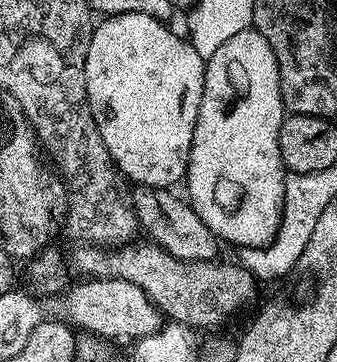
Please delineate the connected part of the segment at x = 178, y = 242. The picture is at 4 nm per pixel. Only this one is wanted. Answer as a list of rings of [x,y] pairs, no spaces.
[[[155,187],[135,188],[136,192],[130,195],[130,206],[132,212],[136,214],[136,221],[141,232],[144,231],[151,242],[156,243],[162,249],[166,249],[166,253],[170,253],[170,257],[178,257],[182,261],[190,261],[191,263],[211,263],[217,258],[216,255],[222,248],[221,240],[216,238],[215,233],[206,225],[206,221],[202,221],[202,217],[198,217],[196,210],[192,208],[187,198],[180,199],[168,189],[157,190]]]

